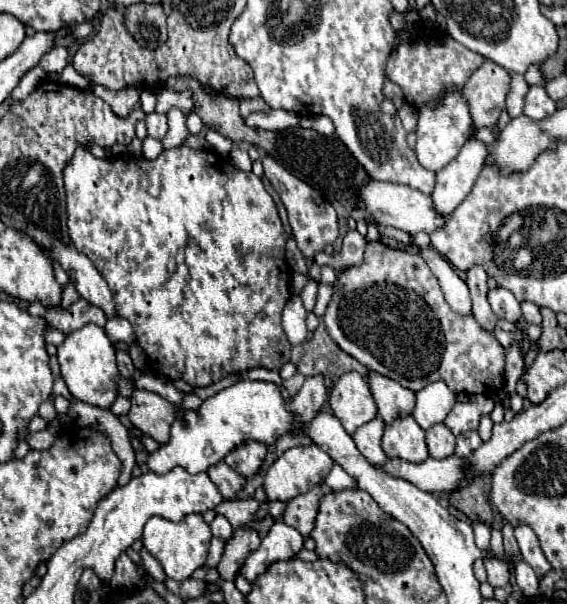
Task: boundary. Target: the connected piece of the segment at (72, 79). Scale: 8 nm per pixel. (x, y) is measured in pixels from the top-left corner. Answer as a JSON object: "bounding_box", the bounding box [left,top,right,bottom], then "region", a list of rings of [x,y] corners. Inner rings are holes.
{"bounding_box":[61,64,89,90],"region":[[[69,64],[63,72],[61,72],[61,82],[63,84],[67,84],[67,86],[75,86],[75,88],[81,88],[81,90],[89,90],[89,82],[87,82],[87,78],[83,78],[81,74],[77,74],[75,72],[75,68]]]}

